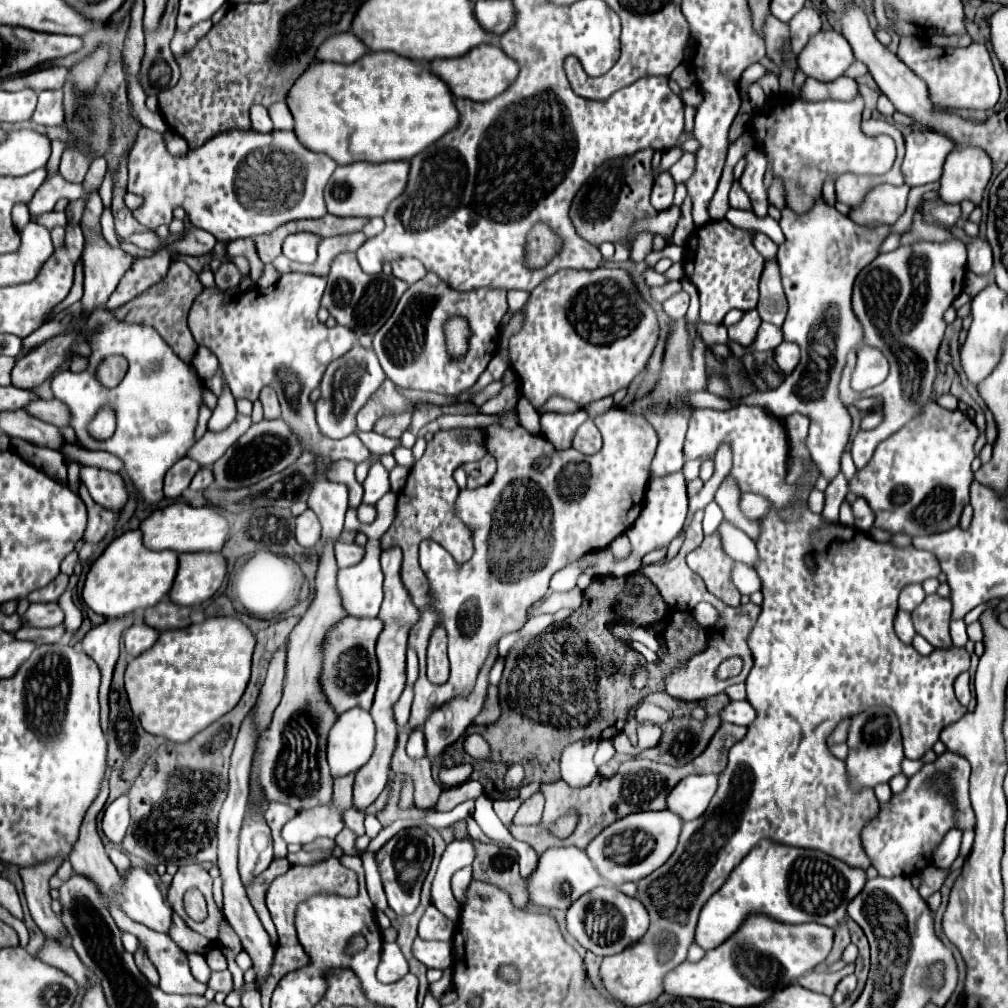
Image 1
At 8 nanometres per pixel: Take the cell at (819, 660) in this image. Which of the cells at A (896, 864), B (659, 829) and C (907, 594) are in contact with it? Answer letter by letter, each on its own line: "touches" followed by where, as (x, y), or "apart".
A: touches (861, 835)
B: touches (668, 858)
C: touches (901, 591)

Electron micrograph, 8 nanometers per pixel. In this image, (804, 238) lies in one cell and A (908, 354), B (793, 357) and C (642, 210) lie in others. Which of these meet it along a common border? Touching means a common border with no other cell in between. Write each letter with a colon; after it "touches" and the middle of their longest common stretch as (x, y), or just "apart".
A: touches (860, 322)
B: touches (800, 354)
C: apart

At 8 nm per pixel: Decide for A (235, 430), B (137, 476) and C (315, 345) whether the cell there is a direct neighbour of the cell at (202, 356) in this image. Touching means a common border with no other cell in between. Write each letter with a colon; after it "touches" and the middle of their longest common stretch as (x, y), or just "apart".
A: apart
B: touches (198, 378)
C: touches (215, 355)

